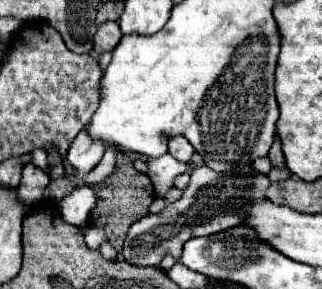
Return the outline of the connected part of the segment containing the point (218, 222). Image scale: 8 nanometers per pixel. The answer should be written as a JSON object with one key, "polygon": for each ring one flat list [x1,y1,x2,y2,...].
{"polygon":[[197,166,191,170,189,186,183,190,183,196,177,202,165,206,159,214,149,214,131,224,121,254,127,262,135,266,159,266,159,262,167,254,179,258,181,248,189,238,211,236,239,226,239,212,249,202,265,200,267,188,269,180,265,178,265,174,255,172,253,166,235,168,231,172,215,172,207,166]]}

